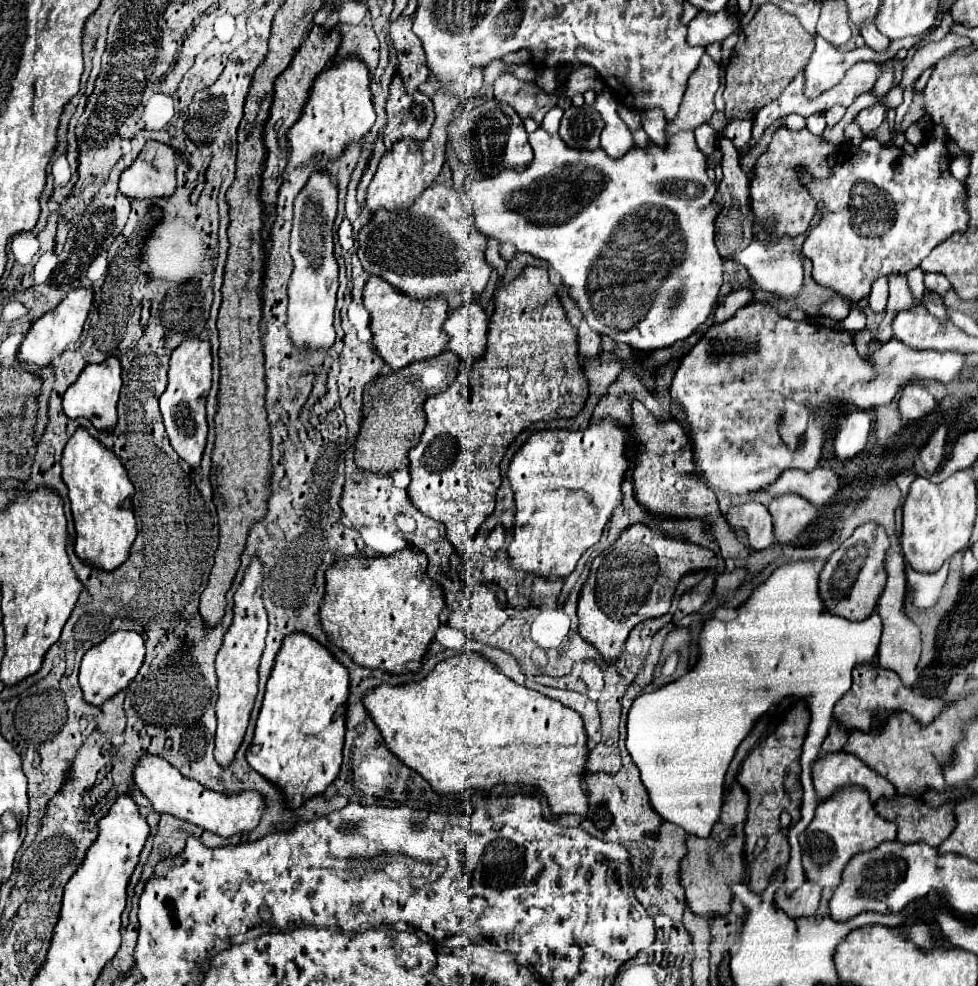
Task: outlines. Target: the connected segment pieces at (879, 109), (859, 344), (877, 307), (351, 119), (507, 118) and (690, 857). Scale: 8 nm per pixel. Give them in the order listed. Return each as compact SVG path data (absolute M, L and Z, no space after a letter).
M874 104L870 108L864 108L858 116L856 116L856 122L862 126L862 130L868 134L872 130L876 130L886 118L886 108L882 104Z
M860 330L860 332L854 334L856 350L858 350L858 354L860 354L862 358L866 358L866 360L868 360L868 356L872 356L872 352L870 352L870 344L872 344L872 342L874 342L874 336L872 336L870 330Z
M878 278L872 284L872 292L870 292L868 298L870 298L872 312L884 312L886 300L888 300L888 278Z
M348 54L338 64L326 66L314 80L310 88L308 102L302 108L302 116L288 130L290 140L290 160L286 166L286 174L290 174L296 166L308 162L308 158L316 158L324 154L324 158L338 158L342 150L352 140L360 140L368 134L370 126L376 120L376 112L372 108L370 96L370 76L368 66L356 54Z
M488 102L488 114L474 112L474 126L468 134L468 146L474 152L474 170L480 176L494 176L502 168L524 170L532 162L532 148L528 146L528 136L522 118L512 110L512 106L500 102Z
M732 786L726 800L724 800L724 812L720 814L720 820L716 822L722 826L722 820L726 818L726 828L714 828L708 838L698 838L698 836L688 836L686 846L688 852L682 858L682 868L680 868L680 884L686 888L686 904L690 910L698 916L724 916L730 912L730 902L732 902L732 892L730 892L730 880L734 880L734 874L742 874L744 870L744 802L748 802L748 794L742 786Z

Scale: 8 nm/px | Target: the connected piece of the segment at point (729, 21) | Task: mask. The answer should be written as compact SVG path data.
M722 10L720 14L698 12L698 16L688 24L686 42L690 46L708 46L712 42L720 42L730 34L734 34L734 22L738 18L740 12L728 14L728 10Z

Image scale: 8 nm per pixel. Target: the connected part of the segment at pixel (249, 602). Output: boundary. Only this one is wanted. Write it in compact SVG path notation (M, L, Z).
M254 560L240 584L238 592L234 594L234 620L230 630L224 636L222 648L216 656L216 674L218 674L218 702L216 702L216 748L214 758L222 768L228 768L244 740L250 712L258 694L258 666L264 650L264 638L268 630L268 616L262 604L262 570L260 560Z

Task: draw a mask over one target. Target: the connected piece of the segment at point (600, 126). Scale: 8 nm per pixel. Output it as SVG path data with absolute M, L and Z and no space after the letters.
M570 106L560 122L560 138L570 148L596 150L600 148L600 132L604 130L604 120L594 106Z

